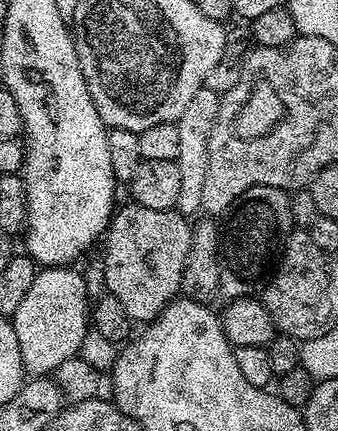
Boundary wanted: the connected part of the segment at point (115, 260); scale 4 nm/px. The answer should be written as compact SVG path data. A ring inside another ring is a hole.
M130 202L116 212L109 221L109 230L104 236L105 260L105 289L127 309L127 317L134 324L148 325L159 317L159 313L168 303L178 298L181 290L181 274L187 261L187 249L191 249L191 233L193 228L186 216L178 215L176 210L147 209L138 203Z

